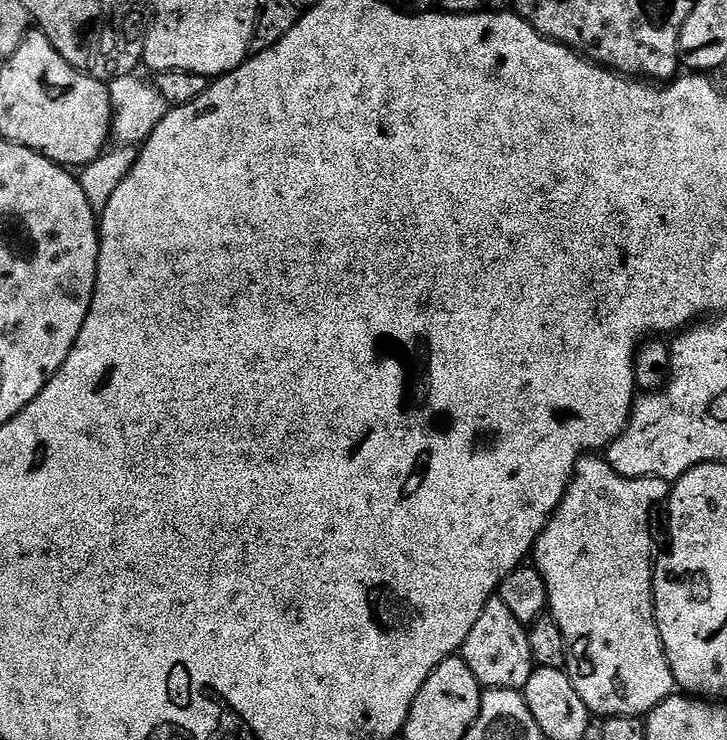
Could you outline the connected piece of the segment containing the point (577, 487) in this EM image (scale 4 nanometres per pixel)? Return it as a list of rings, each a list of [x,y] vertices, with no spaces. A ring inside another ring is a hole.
[[[600,454],[581,456],[562,502],[536,540],[534,567],[542,574],[548,591],[548,612],[566,638],[566,671],[578,698],[586,702],[593,717],[647,717],[677,691],[668,665],[662,638],[656,625],[652,597],[652,511],[670,495],[669,481],[654,478],[626,478],[608,465]]]

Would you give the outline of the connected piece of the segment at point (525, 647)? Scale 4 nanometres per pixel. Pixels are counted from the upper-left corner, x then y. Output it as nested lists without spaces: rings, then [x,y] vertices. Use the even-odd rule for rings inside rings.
[[[493,598],[486,602],[482,614],[478,614],[478,622],[474,622],[474,630],[466,634],[466,642],[460,647],[459,657],[470,666],[470,674],[480,684],[481,689],[514,688],[522,690],[526,682],[530,682],[530,674],[534,670],[528,630],[525,624],[518,622],[506,602]]]

